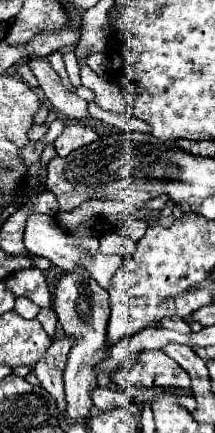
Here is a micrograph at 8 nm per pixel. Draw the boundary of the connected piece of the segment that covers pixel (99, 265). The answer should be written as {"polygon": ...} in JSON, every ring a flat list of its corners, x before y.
{"polygon":[[35,214,31,218,27,218,27,226,25,226,25,248,31,252,31,254,37,254,37,256,43,256,47,258,49,262,53,262,55,266,59,266,61,270,67,270,71,272,77,264,81,264,83,268,89,270,91,278,95,282,99,282,101,287,109,289,111,286,111,276,115,274,115,266,121,264,121,256,113,254,113,256,105,256,97,250,97,238,95,236,73,236,73,234,67,234,63,232,55,220,47,214]]}

